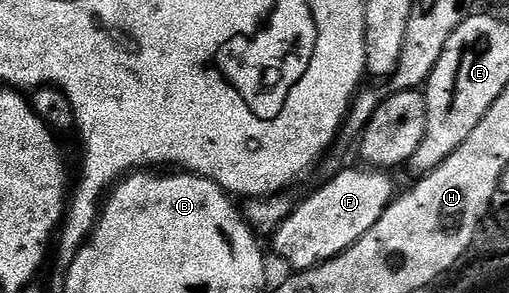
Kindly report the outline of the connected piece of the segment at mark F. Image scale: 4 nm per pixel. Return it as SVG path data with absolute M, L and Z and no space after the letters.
M346 167L334 173L322 189L317 189L305 202L298 204L290 217L272 234L273 249L285 257L290 270L314 269L333 257L338 257L351 247L383 215L386 207L395 199L393 181L388 172L376 167Z

